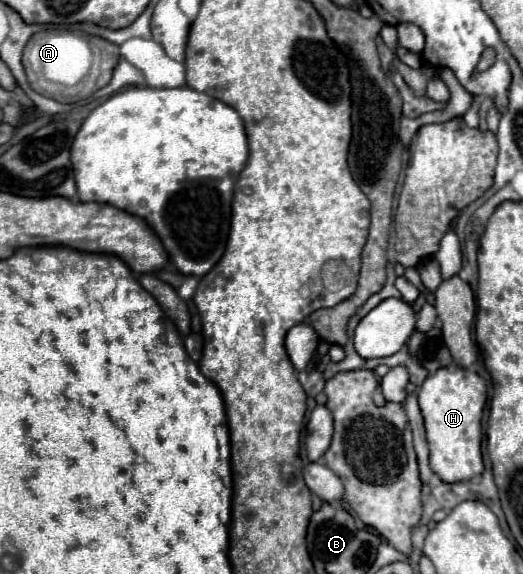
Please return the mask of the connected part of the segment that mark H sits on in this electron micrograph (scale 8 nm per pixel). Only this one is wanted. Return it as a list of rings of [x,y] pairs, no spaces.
[[[459,366],[441,368],[429,374],[419,388],[419,408],[425,418],[431,470],[447,484],[471,480],[483,472],[481,418],[487,402],[485,380]]]

